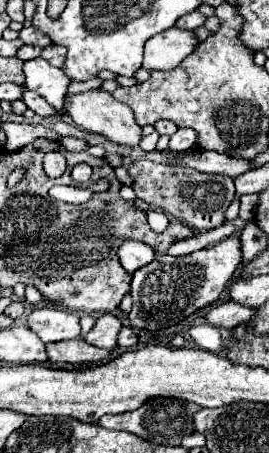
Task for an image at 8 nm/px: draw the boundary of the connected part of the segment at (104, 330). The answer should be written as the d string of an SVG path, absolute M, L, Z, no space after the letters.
M102 314L96 324L92 326L92 330L84 336L84 340L92 346L98 348L106 348L106 350L114 350L116 348L116 336L122 328L122 322L118 316L114 314Z

